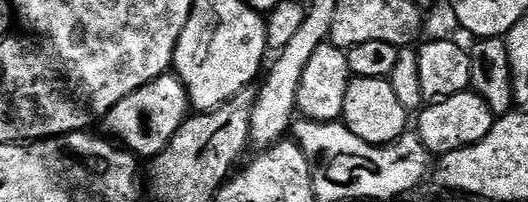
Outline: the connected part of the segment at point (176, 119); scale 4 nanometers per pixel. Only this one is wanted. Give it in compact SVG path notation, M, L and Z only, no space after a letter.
M166 74L119 101L103 117L103 124L110 132L108 135L124 145L128 151L141 158L152 158L165 149L171 138L175 138L179 126L187 119L190 112L189 95L181 85L181 80L176 74Z

